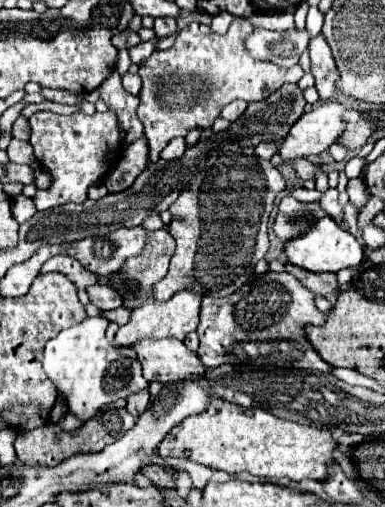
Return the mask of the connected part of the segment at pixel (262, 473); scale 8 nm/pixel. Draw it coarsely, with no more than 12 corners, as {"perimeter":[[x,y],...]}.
{"perimeter":[[212,402],[158,454],[324,480],[330,430]]}

